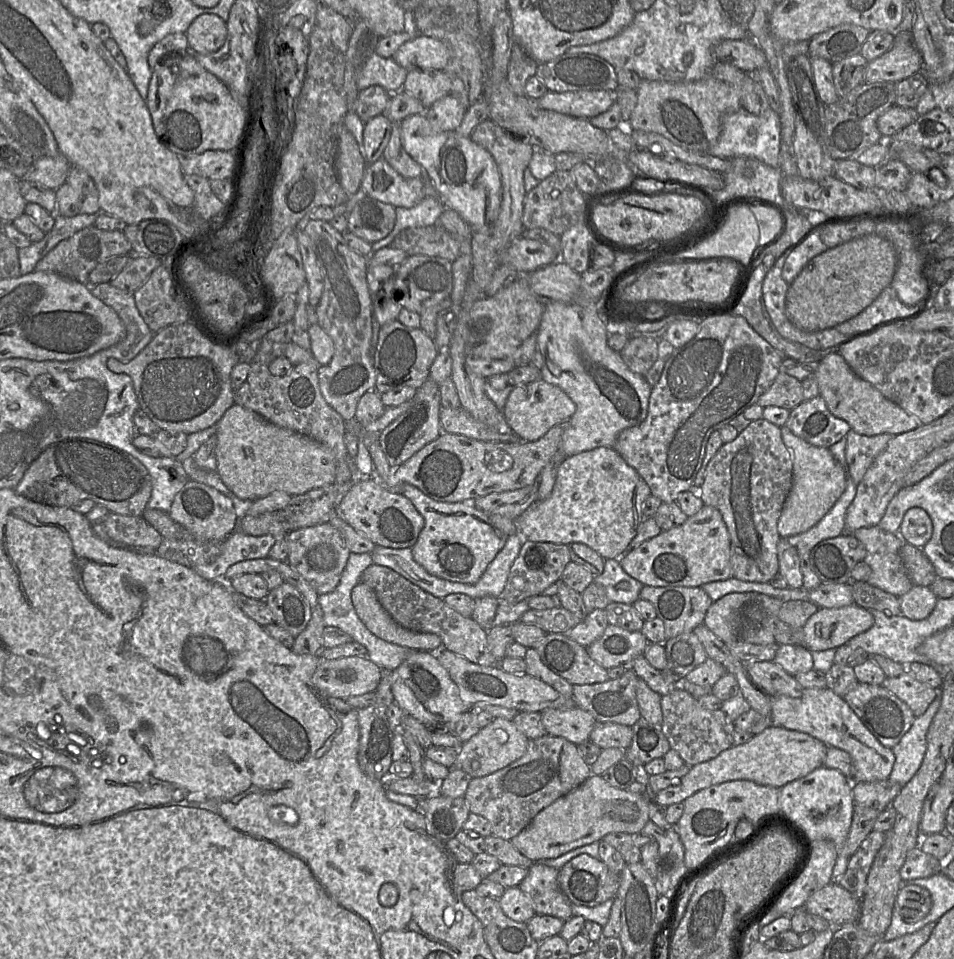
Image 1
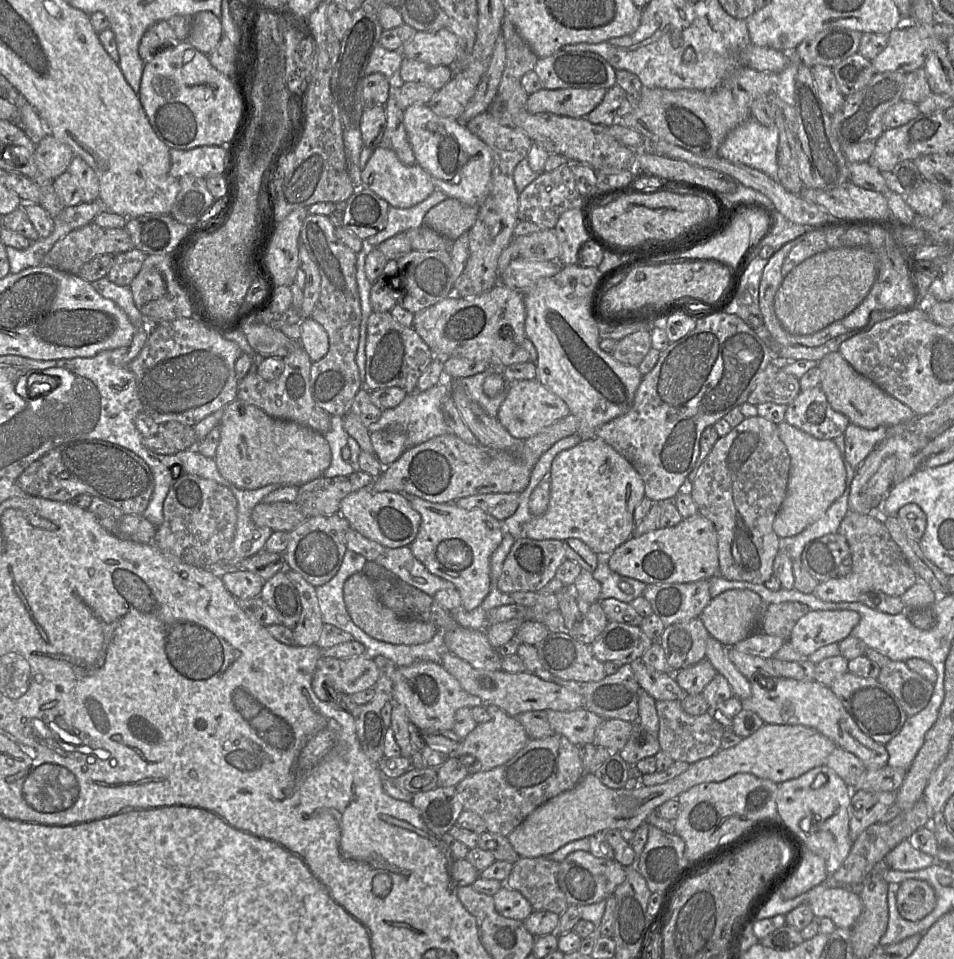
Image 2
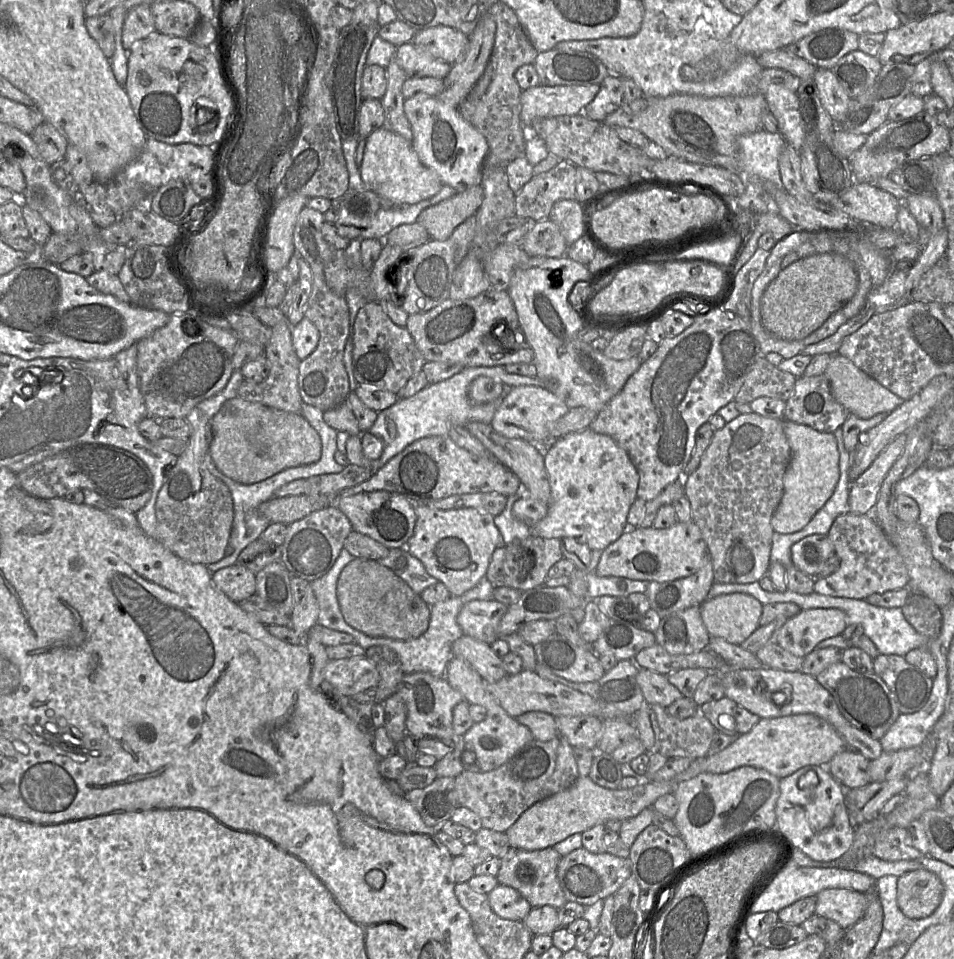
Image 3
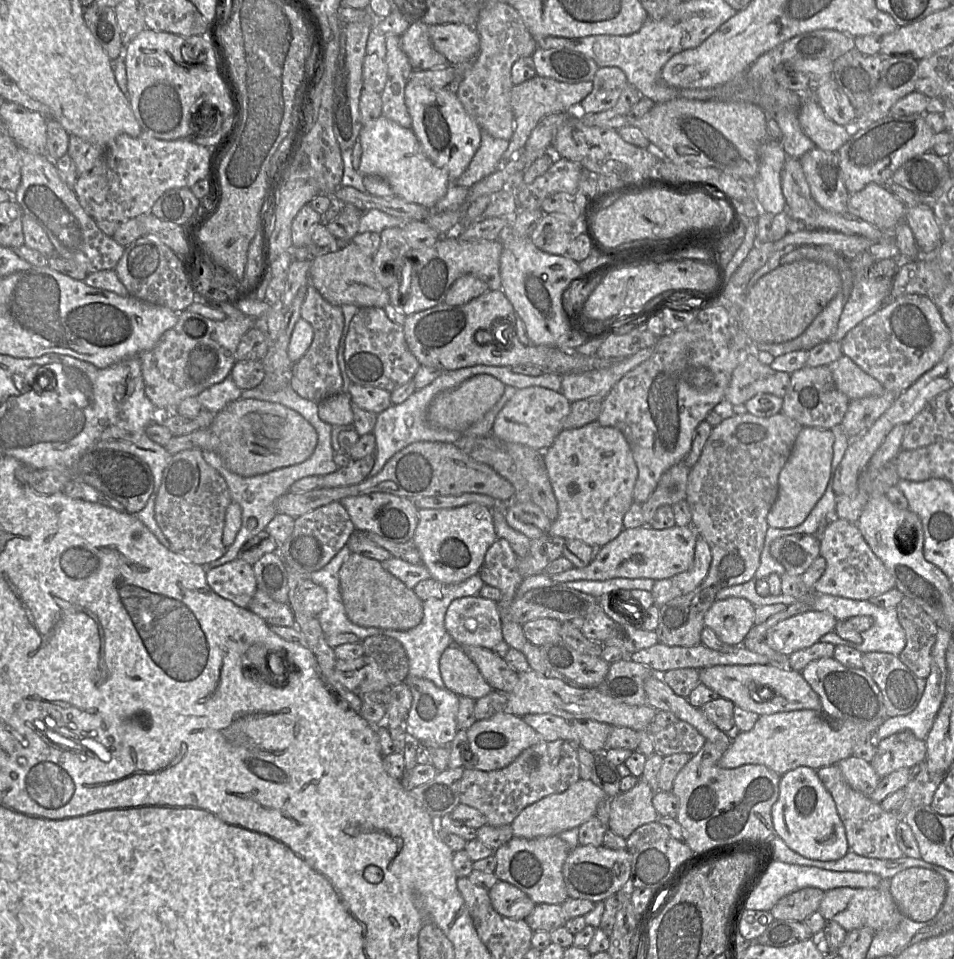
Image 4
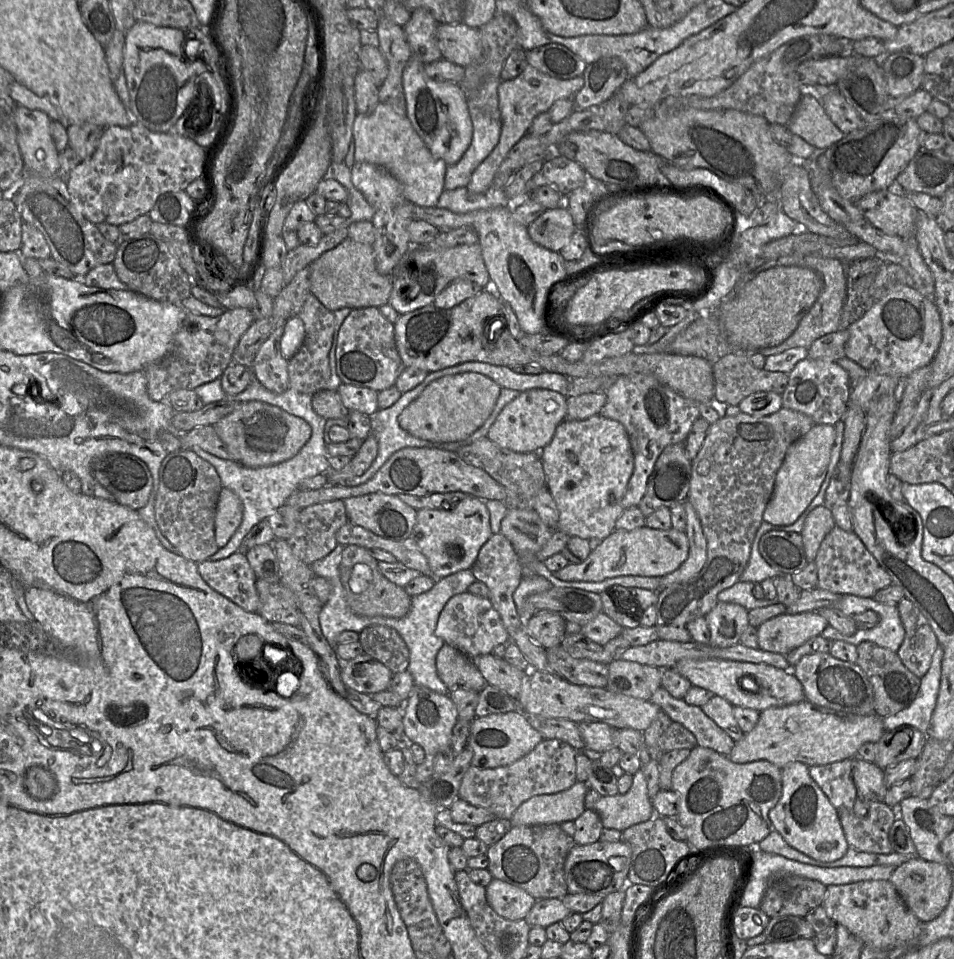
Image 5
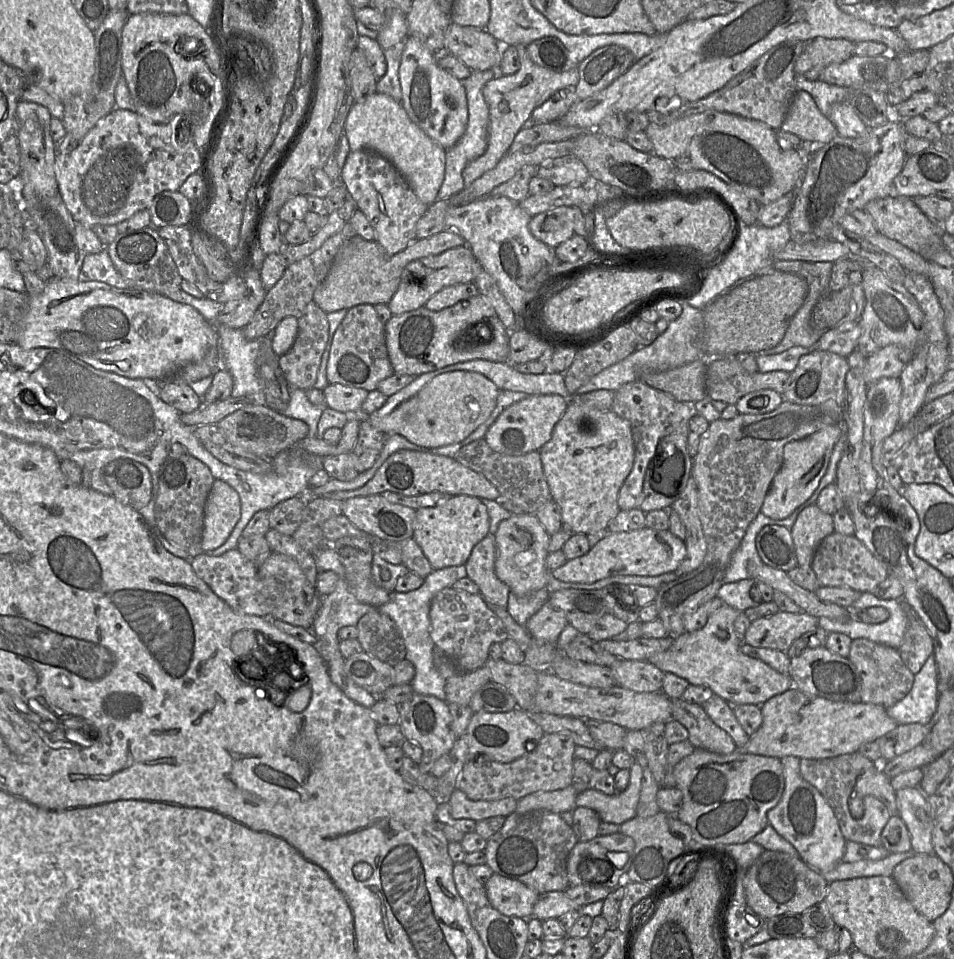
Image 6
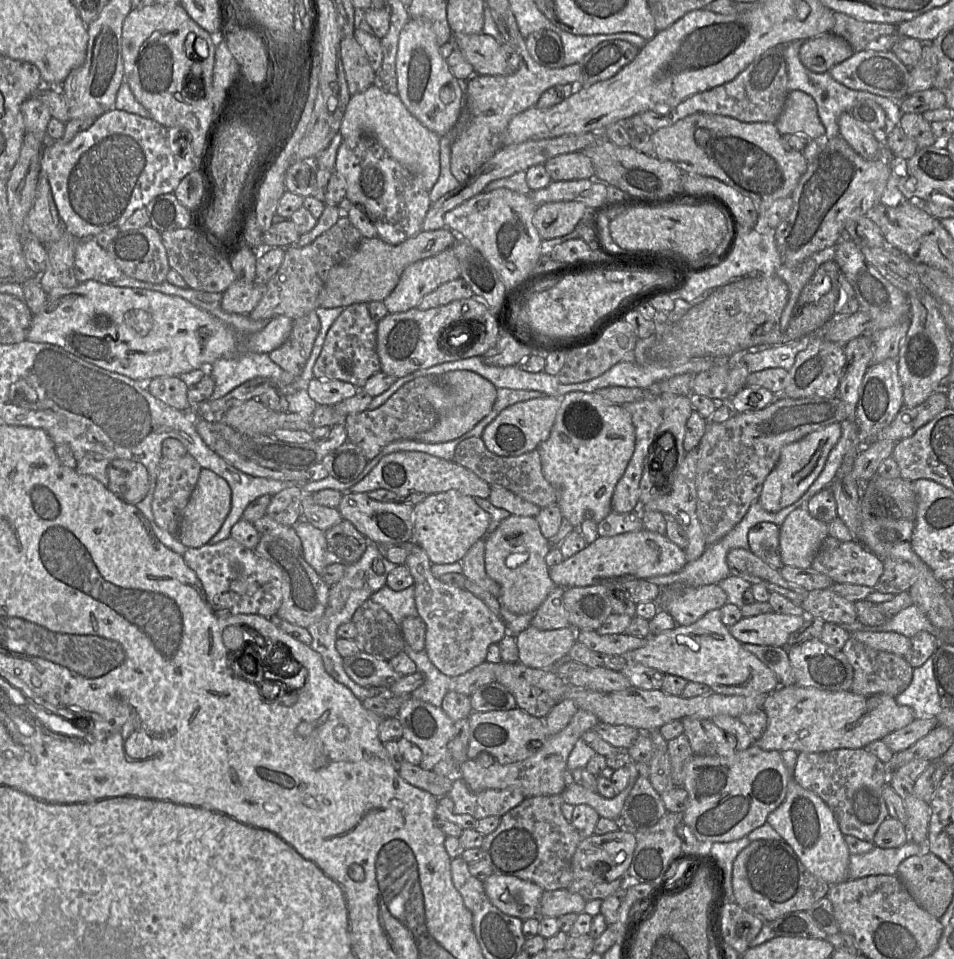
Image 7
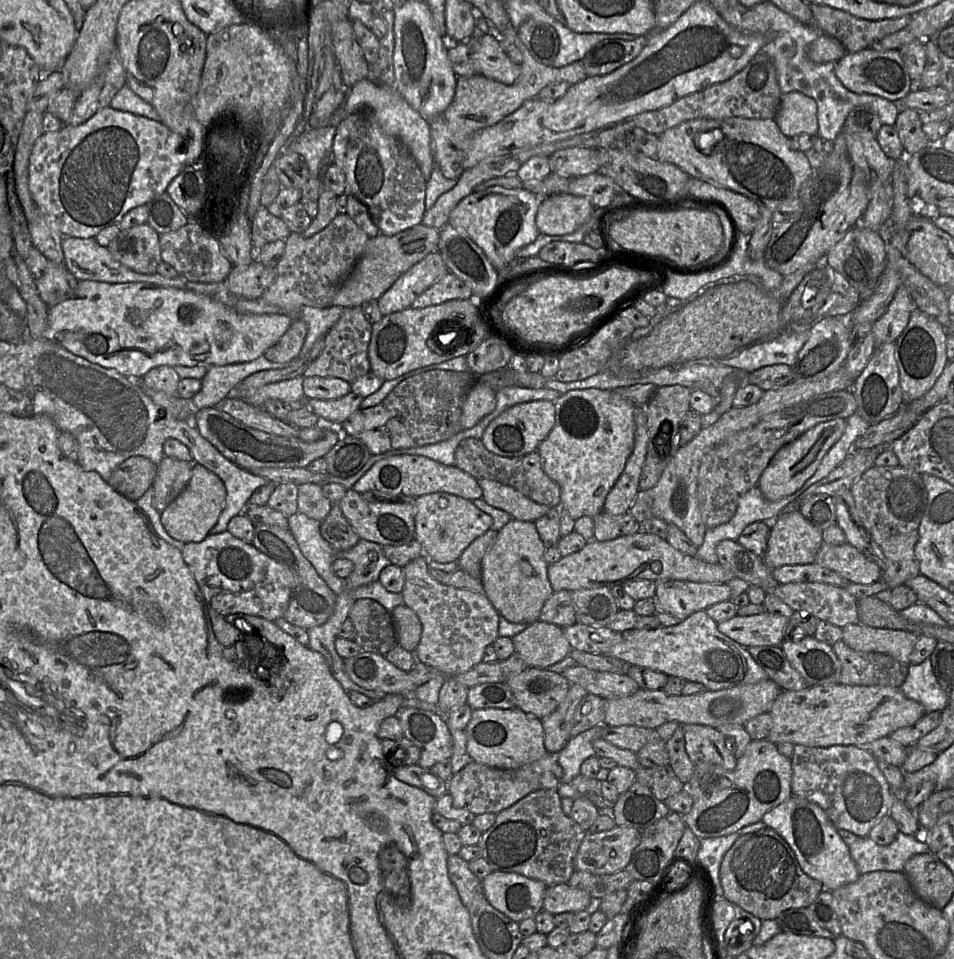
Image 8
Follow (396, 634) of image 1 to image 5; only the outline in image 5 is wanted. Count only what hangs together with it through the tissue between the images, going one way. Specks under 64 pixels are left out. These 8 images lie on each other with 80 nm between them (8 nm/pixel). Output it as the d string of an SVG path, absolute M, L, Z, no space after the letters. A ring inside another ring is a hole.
M353 544L346 545L342 551L339 572L347 605L354 614L402 618L409 612L412 597L406 593L404 587L392 583L381 573L378 560L369 549Z

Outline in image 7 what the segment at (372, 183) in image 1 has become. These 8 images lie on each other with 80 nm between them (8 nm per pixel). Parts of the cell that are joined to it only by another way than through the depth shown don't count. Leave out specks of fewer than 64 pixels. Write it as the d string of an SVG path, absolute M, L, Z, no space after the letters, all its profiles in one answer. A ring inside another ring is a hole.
M375 84L366 91L351 96L346 107L339 133L346 140L358 141L362 135L370 135L404 168L411 172L430 192L440 174L440 137L420 123L405 107L399 95L380 90Z

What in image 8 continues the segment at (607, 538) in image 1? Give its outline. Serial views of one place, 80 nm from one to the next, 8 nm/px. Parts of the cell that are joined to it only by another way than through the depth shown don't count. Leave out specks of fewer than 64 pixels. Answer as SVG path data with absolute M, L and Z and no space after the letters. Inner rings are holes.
M595 388L571 390L565 394L561 394L561 396L554 402L554 405L555 425L548 436L538 445L537 448L537 452L539 453L541 459L541 466L548 477L556 482L560 487L560 508L565 509L574 520L582 516L590 516L595 518L603 512L605 498L623 472L626 462L633 451L635 440L635 406L623 399L615 391L600 390Z

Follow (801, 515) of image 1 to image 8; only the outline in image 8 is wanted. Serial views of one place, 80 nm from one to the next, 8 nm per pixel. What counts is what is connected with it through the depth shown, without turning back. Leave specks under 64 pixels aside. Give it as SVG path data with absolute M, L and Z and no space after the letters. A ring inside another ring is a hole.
M842 418L819 423L783 446L774 455L759 479L758 487L764 497L770 501L778 501L799 490L806 480L814 474L823 457L841 438L845 429L846 419Z

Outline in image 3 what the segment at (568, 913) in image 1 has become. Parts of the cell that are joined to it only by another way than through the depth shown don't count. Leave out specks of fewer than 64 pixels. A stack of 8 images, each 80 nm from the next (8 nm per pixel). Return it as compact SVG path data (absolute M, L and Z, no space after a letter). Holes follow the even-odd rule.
M510 847L501 858L501 866L496 877L499 884L518 890L532 908L549 905L560 909L568 902L558 879L558 865L561 859L562 856L554 847L534 851Z

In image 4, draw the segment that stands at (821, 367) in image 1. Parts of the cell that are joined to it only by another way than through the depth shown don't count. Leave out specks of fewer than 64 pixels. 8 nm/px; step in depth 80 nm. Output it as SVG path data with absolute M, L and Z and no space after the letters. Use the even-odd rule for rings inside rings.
M844 354L828 366L831 370L837 388L850 400L865 398L869 396L880 396L886 391L879 381L866 373L851 358L845 356Z

